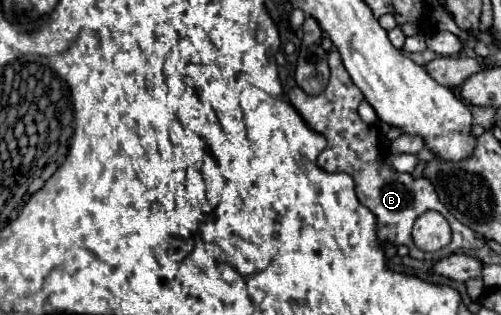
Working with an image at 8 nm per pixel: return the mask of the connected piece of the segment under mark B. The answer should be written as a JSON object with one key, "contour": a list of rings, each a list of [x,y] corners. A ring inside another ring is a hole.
{"contour":[[[337,49],[329,51],[329,67],[331,67],[331,79],[329,79],[327,89],[321,95],[309,97],[299,87],[293,87],[287,97],[289,97],[289,103],[295,107],[295,111],[301,115],[301,119],[307,123],[307,127],[313,129],[315,133],[321,133],[327,139],[327,147],[317,157],[317,165],[323,171],[329,171],[329,173],[343,171],[353,177],[359,201],[377,219],[379,241],[393,243],[393,245],[409,245],[413,259],[427,259],[427,261],[437,261],[437,259],[443,259],[443,257],[457,253],[457,251],[483,247],[485,241],[481,237],[477,237],[469,227],[459,223],[447,211],[447,207],[443,207],[443,203],[439,203],[439,197],[437,197],[431,181],[427,181],[423,177],[413,179],[409,173],[397,173],[391,169],[391,165],[385,163],[385,155],[379,147],[379,129],[375,125],[363,123],[363,119],[359,117],[357,107],[363,101],[363,93],[351,81]],[[429,209],[439,211],[449,221],[451,231],[453,231],[451,243],[439,251],[433,251],[433,253],[417,249],[413,243],[413,237],[411,237],[411,229],[413,229],[415,219]]]}

